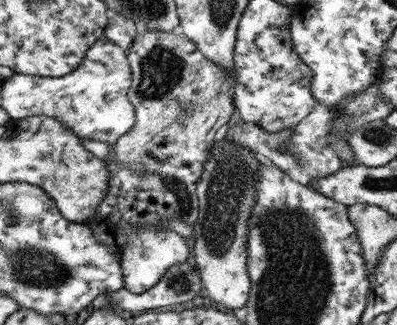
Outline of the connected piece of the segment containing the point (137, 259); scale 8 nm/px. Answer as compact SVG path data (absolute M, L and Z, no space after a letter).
M138 228L129 235L129 245L121 251L121 268L124 272L126 291L144 293L158 285L160 278L170 266L176 266L190 257L186 238L172 230Z

